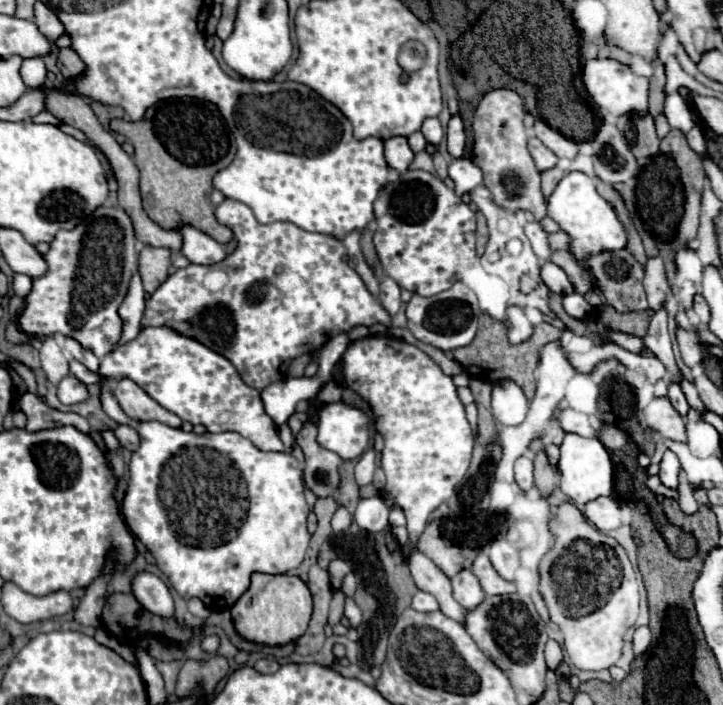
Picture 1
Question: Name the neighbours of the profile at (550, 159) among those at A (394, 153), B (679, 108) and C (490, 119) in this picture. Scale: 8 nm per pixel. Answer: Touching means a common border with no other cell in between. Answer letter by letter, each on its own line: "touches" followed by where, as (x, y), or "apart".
A: apart
B: apart
C: touches (532, 156)

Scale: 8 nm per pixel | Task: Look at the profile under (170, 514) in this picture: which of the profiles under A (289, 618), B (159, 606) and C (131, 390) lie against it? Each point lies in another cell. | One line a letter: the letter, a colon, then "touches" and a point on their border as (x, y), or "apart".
A: touches (249, 582)
B: touches (165, 579)
C: touches (133, 417)

